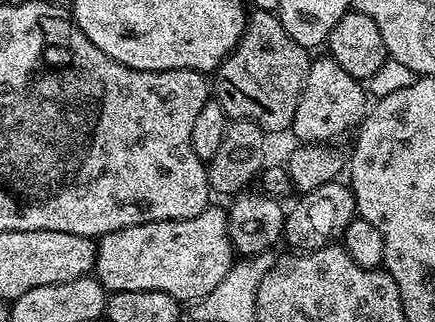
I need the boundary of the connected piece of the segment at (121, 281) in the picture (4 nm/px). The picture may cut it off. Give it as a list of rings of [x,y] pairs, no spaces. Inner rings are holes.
[[[223,208],[203,209],[194,219],[151,221],[119,229],[99,238],[94,276],[109,294],[118,291],[166,291],[174,300],[198,303],[234,264],[228,215]]]

